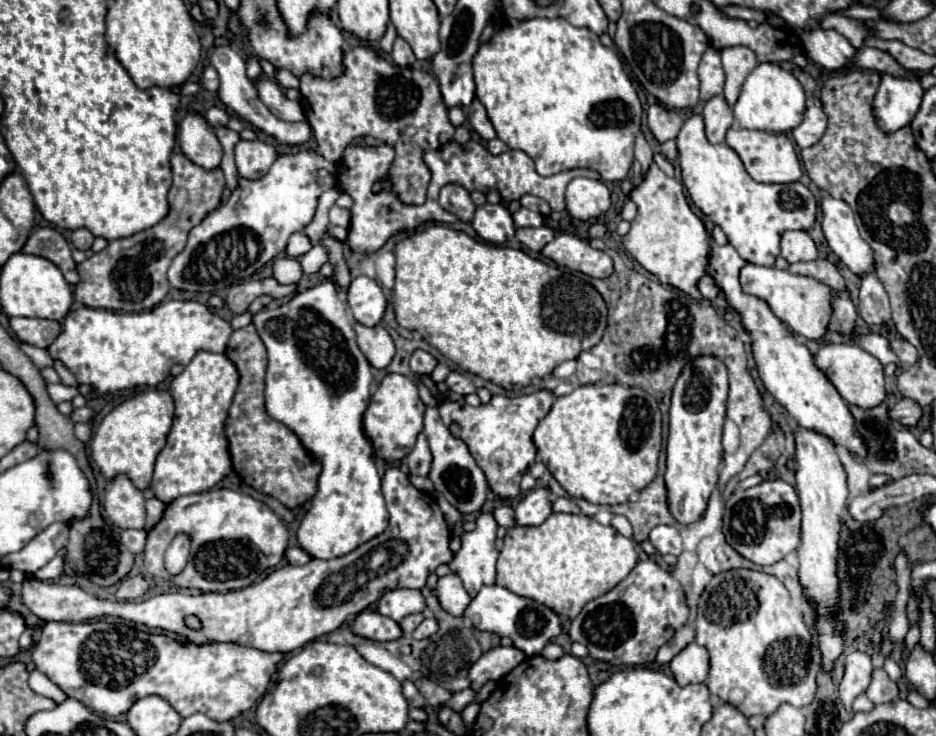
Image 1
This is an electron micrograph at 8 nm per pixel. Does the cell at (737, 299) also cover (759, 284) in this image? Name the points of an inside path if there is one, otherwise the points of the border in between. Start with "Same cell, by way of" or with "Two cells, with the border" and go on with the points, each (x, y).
Two cells, with the border (747, 264), (745, 267), (742, 267), (739, 276), (742, 291), (765, 301), (774, 312), (774, 315), (784, 321), (798, 338)

